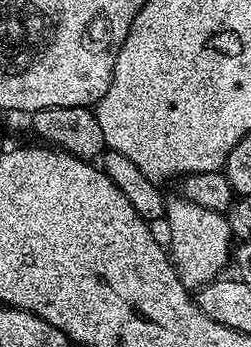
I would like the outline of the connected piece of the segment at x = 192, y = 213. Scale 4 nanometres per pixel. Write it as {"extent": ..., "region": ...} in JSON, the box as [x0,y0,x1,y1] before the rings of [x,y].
{"extent":[164,197,232,288],"region":[[[175,197],[175,202],[165,203],[166,216],[164,225],[170,229],[168,253],[173,261],[175,270],[182,278],[183,286],[197,288],[205,282],[213,282],[223,273],[222,270],[232,258],[232,239],[226,223],[225,214],[217,214],[211,210],[200,208],[187,202],[185,198]]]}

